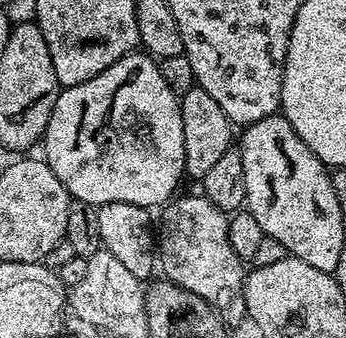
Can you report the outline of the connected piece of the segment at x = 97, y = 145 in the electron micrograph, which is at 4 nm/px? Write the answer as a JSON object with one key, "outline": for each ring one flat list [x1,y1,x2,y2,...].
{"outline":[[144,52,127,54,122,60,110,64,106,72,82,84,63,87,54,104,54,112,50,112,43,146,48,167,58,180,62,180,69,195,93,208,110,202,163,207,177,193,180,178,185,177,180,98,167,86,157,59]]}

